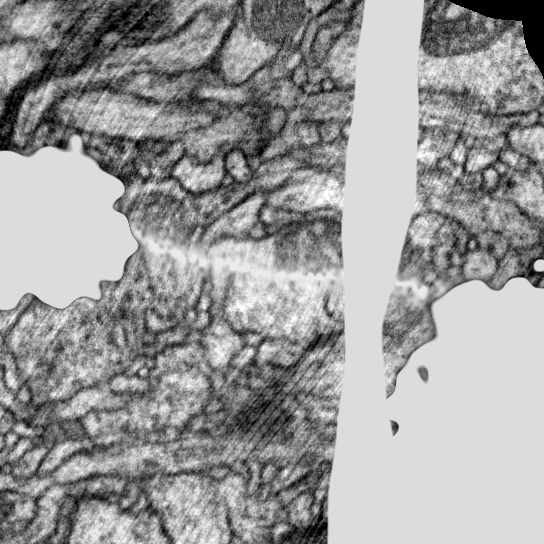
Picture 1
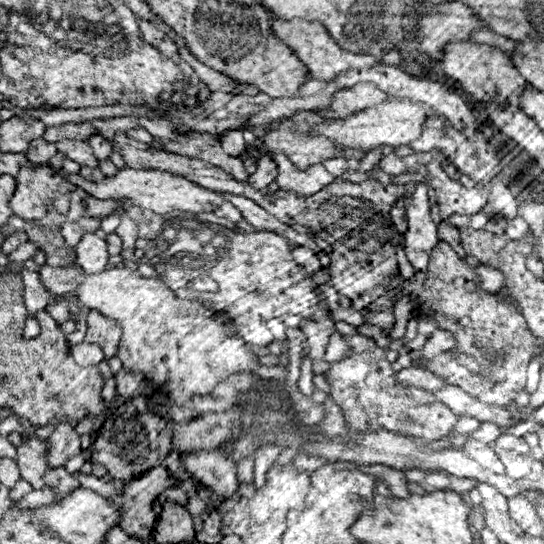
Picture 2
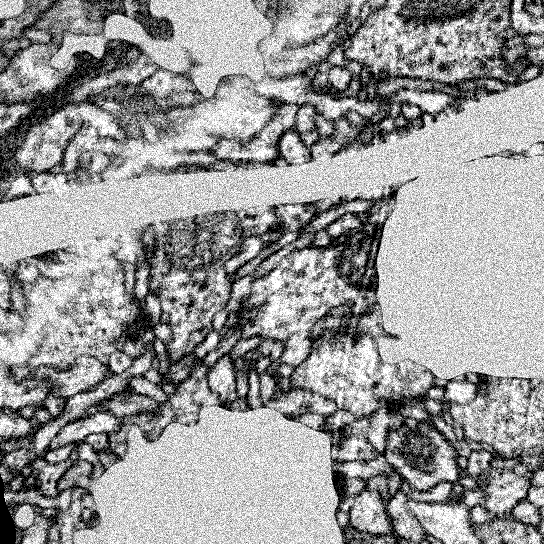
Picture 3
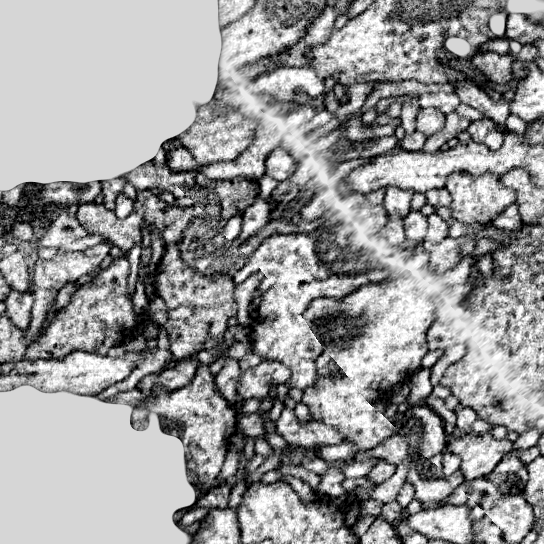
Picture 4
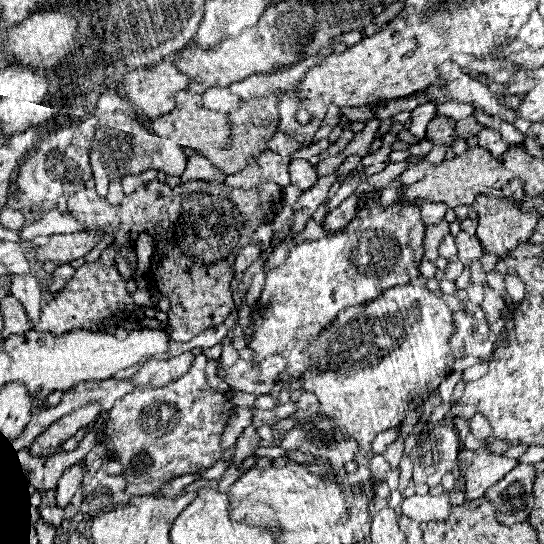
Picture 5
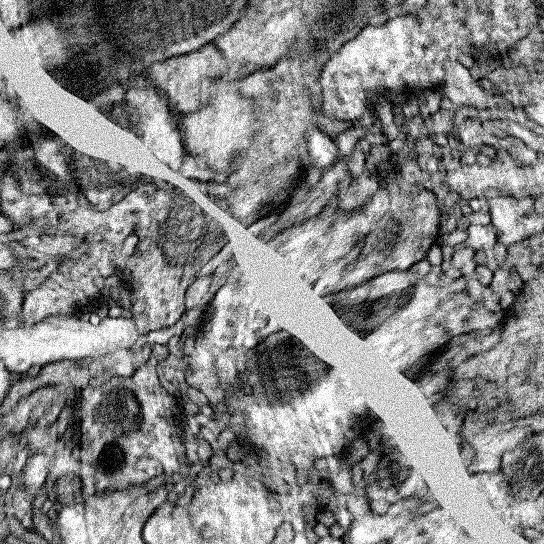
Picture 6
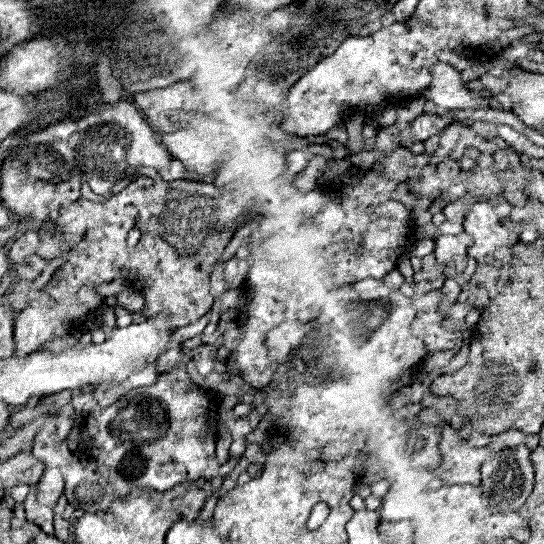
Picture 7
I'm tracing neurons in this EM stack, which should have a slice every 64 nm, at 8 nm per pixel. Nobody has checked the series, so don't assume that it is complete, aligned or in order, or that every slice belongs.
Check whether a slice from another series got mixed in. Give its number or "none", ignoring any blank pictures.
none

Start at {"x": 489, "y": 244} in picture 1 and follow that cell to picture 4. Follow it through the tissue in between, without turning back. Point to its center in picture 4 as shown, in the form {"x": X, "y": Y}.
{"x": 436, "y": 198}

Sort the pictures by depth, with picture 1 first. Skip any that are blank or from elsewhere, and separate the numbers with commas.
1, 2, 3, 4, 5, 6, 7

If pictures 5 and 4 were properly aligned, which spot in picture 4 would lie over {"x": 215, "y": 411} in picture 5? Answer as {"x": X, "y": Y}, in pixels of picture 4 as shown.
{"x": 219, "y": 426}

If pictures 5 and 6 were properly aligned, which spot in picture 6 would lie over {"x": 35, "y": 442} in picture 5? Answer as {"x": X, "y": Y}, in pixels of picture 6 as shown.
{"x": 13, "y": 415}

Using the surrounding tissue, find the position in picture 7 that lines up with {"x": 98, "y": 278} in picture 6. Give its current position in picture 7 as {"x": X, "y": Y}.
{"x": 99, "y": 285}

